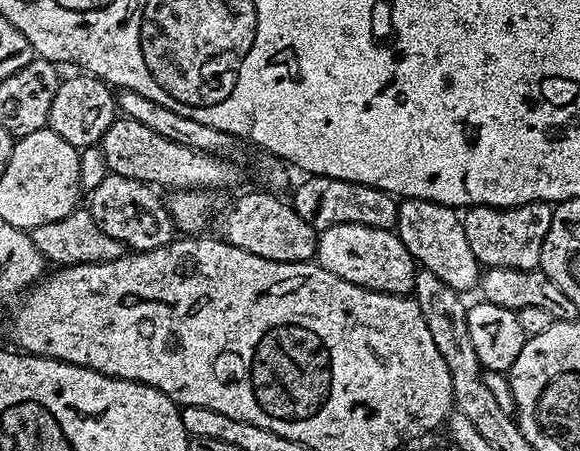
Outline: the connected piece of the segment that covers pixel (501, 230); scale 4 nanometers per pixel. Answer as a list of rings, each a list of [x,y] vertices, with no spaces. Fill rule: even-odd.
[[[532,201],[510,209],[496,209],[490,205],[474,205],[463,213],[463,231],[475,259],[483,267],[511,267],[512,269],[536,269],[541,263],[543,239],[547,239],[547,227],[551,227],[554,206],[548,201]]]

